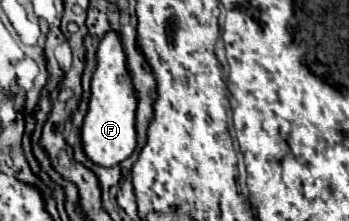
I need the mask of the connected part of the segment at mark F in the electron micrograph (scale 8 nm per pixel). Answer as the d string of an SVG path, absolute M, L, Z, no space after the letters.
M106 34L102 38L96 52L96 70L90 82L90 100L88 110L80 130L82 150L98 166L110 168L124 162L136 146L136 130L134 130L134 110L136 98L130 82L130 74L126 70L126 56L122 44L118 42L118 34Z

